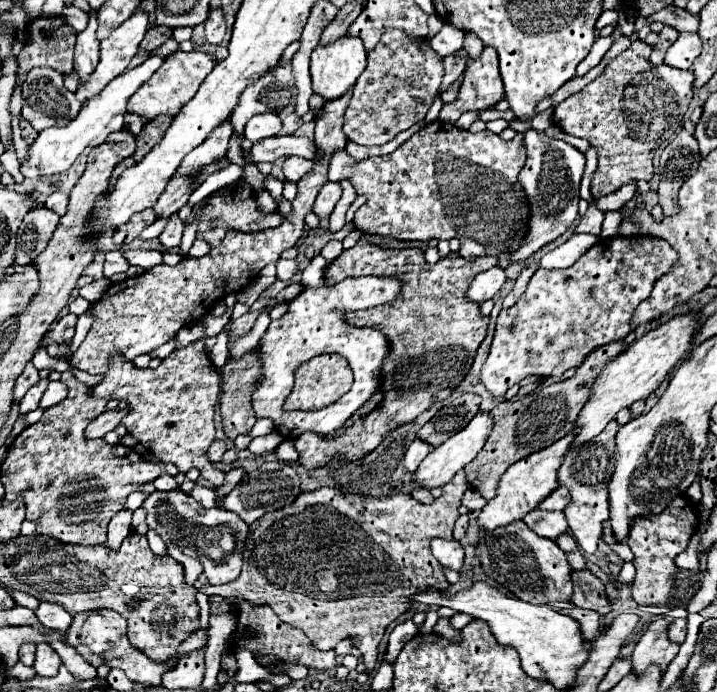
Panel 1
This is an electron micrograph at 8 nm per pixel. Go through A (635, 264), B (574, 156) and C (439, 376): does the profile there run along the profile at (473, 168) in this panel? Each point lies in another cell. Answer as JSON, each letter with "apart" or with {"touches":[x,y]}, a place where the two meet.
{"A":"apart","B":{"touches":[525,193]},"C":{"touches":[476,258]}}

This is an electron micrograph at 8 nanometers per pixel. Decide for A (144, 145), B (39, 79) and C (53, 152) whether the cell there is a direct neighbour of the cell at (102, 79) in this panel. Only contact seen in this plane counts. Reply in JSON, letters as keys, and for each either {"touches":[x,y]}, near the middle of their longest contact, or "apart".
{"A":"apart","B":{"touches":[77,98]},"C":{"touches":[106,86]}}

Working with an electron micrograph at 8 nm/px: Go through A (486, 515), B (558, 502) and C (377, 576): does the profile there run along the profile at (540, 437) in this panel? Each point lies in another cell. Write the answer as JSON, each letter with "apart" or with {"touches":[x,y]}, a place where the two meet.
{"A":{"touches":[524,458]},"B":"apart","C":{"touches":[466,477]}}

